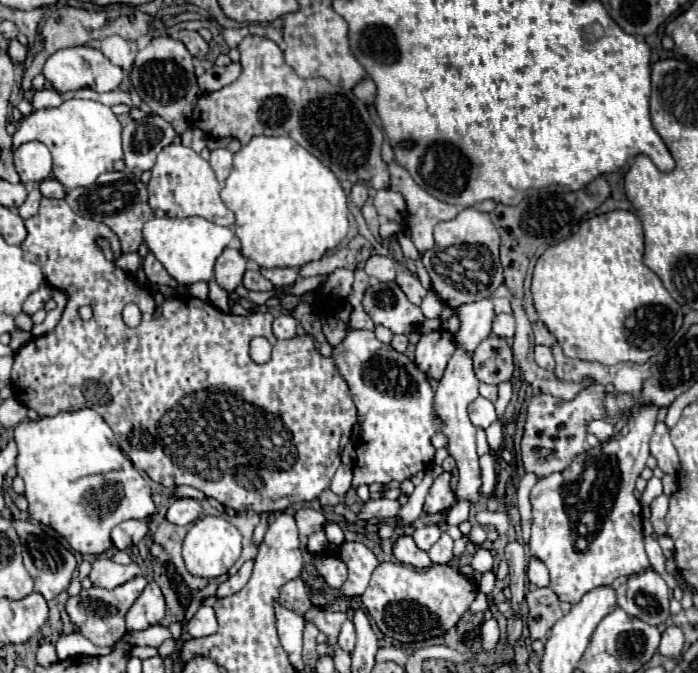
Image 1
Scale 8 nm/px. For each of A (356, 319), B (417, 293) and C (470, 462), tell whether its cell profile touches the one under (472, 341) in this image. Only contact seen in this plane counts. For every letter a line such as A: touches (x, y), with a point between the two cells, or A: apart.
A: apart
B: apart
C: touches (464, 347)

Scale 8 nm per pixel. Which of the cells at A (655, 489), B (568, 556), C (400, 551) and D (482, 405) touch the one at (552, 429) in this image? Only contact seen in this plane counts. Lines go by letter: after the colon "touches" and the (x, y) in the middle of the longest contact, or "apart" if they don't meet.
A: apart
B: touches (564, 467)
C: apart
D: apart

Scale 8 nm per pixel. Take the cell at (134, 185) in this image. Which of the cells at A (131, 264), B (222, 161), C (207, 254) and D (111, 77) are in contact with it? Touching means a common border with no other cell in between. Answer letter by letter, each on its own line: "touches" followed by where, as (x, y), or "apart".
A: touches (128, 252)
B: apart
C: touches (142, 227)
D: apart

